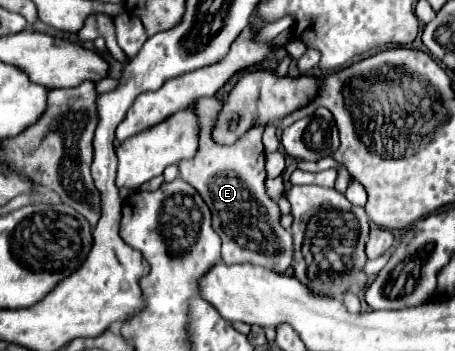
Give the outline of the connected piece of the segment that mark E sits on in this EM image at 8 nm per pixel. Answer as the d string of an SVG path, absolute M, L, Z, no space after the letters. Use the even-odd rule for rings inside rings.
M200 98L192 110L198 116L198 152L190 160L180 160L180 178L194 186L208 208L212 210L212 224L222 238L224 264L260 264L274 272L286 272L292 266L292 234L278 222L280 210L274 200L268 198L264 180L264 146L262 126L250 128L244 138L232 146L216 146L212 140L212 120L220 112L218 98Z

